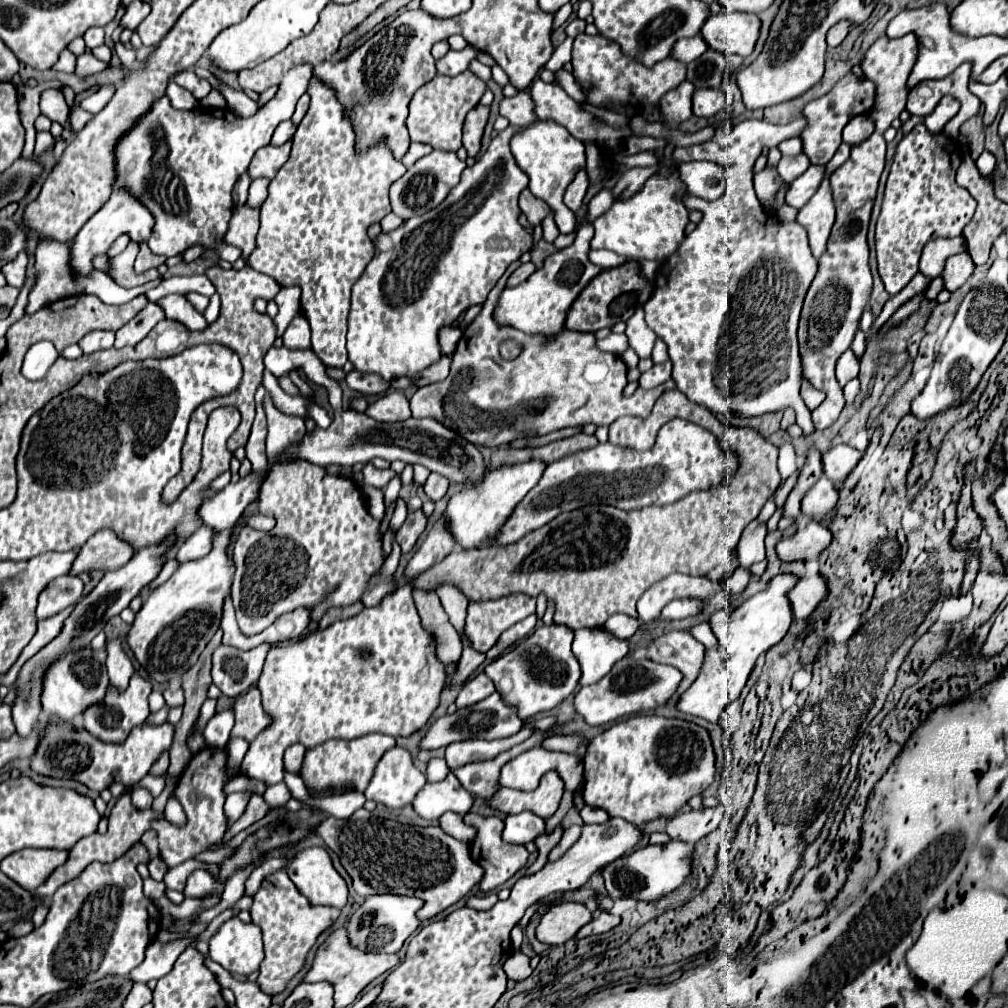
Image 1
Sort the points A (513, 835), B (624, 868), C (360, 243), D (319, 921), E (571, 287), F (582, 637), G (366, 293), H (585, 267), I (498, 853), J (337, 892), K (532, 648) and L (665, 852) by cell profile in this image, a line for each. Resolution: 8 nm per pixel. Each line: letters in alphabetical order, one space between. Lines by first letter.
A
B L
C
D
E H
F
G
I
J
K

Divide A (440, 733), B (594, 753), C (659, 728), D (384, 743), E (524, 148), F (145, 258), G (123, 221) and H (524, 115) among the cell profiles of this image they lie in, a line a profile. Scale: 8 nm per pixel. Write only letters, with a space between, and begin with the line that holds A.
A
B C
D
E
F
G
H

